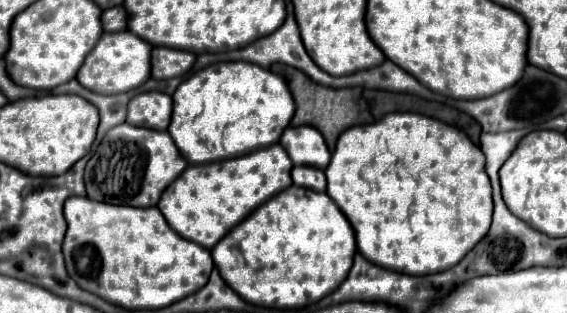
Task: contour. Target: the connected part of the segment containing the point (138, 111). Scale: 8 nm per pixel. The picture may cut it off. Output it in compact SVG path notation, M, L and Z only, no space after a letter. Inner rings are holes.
M143 92L131 98L127 122L153 130L167 130L171 120L171 96L163 92Z

